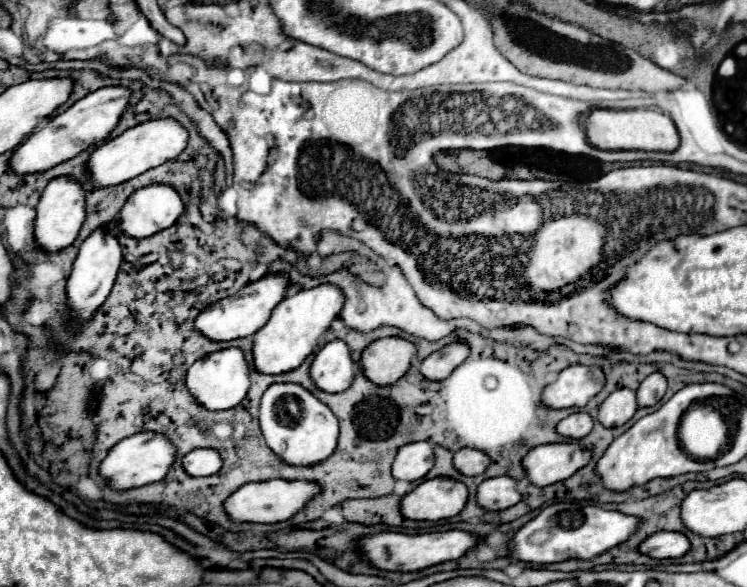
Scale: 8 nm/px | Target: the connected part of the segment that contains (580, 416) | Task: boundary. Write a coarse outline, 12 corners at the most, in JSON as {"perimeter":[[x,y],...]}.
{"perimeter":[[572,413],[556,425],[556,433],[582,439],[592,431],[592,417]]}

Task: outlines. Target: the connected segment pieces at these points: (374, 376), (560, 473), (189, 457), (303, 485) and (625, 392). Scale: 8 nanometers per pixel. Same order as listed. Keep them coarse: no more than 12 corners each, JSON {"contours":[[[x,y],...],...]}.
{"contours":[[[400,337],[362,351],[362,373],[378,387],[394,385],[416,355]],[[576,443],[538,445],[522,459],[530,483],[568,479],[590,459]],[[194,449],[182,457],[190,477],[206,477],[222,467],[214,449]],[[246,483],[224,501],[234,523],[288,521],[318,483]],[[632,389],[610,393],[598,409],[604,427],[624,425],[636,413]]]}

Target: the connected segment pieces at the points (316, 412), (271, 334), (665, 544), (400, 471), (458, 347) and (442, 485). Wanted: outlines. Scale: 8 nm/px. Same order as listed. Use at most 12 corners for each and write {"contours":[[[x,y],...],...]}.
{"contours":[[[274,383],[260,429],[288,465],[318,465],[338,419],[296,383]],[[334,285],[282,299],[252,341],[258,373],[296,369],[344,305]],[[658,531],[638,551],[652,559],[676,559],[690,549],[682,533]],[[432,443],[404,445],[392,477],[418,481],[434,465]],[[452,343],[426,357],[420,373],[444,381],[464,359],[468,347]],[[448,477],[426,479],[402,497],[412,521],[462,511],[468,489]]]}

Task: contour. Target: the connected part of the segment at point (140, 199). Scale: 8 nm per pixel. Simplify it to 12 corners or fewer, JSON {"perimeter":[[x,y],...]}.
{"perimeter":[[166,185],[134,191],[116,215],[120,233],[146,239],[184,211]]}

